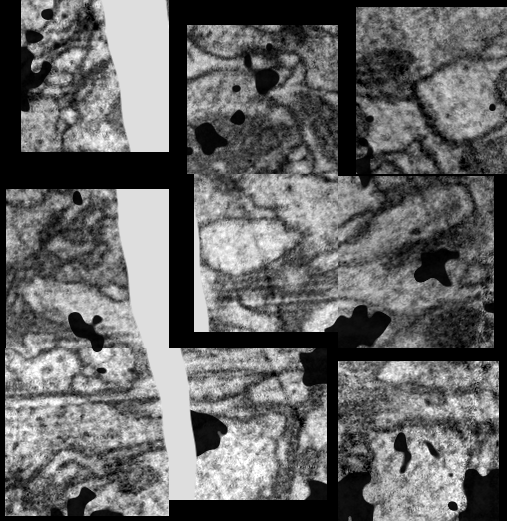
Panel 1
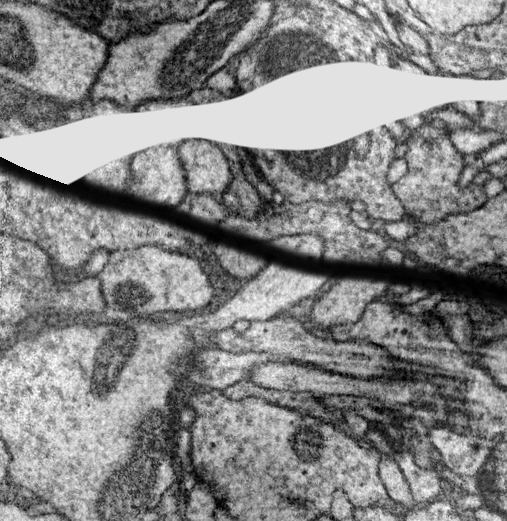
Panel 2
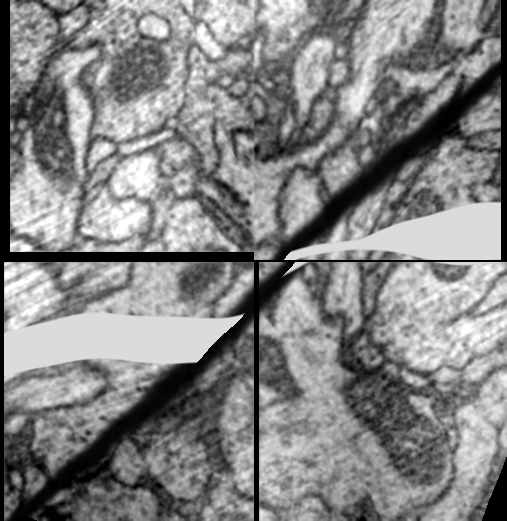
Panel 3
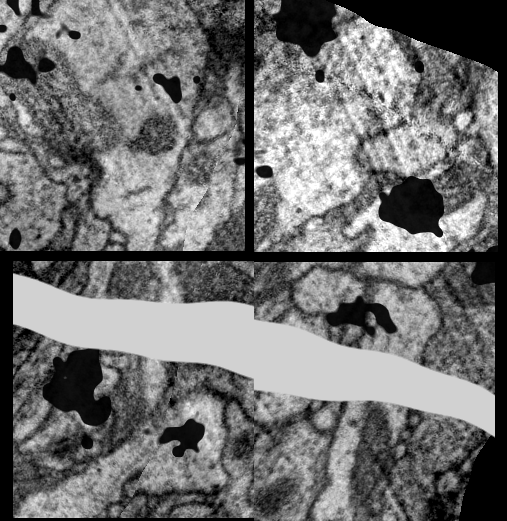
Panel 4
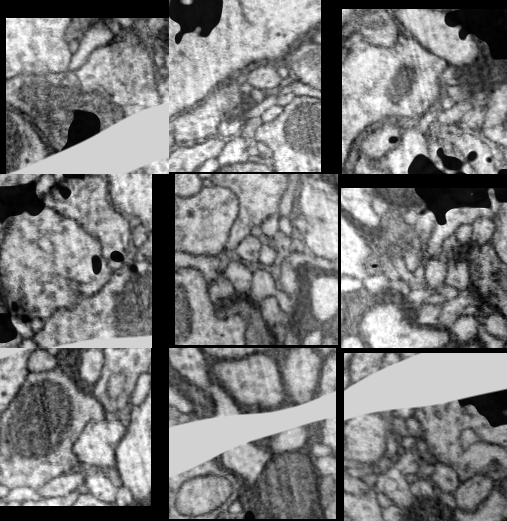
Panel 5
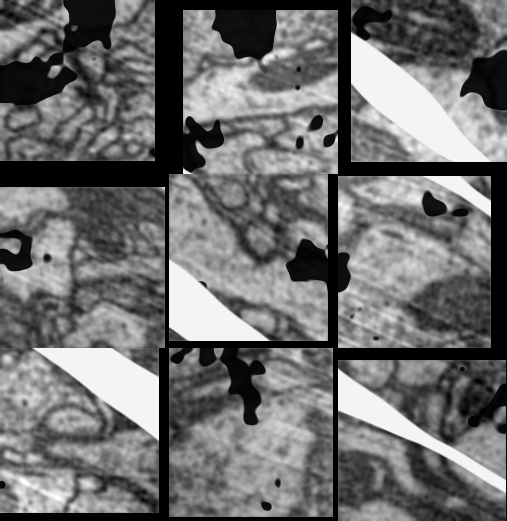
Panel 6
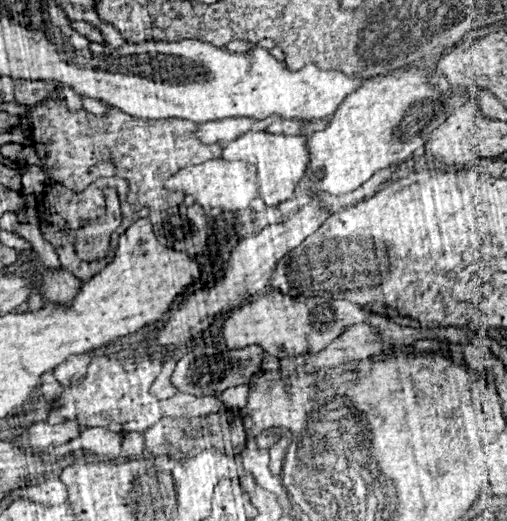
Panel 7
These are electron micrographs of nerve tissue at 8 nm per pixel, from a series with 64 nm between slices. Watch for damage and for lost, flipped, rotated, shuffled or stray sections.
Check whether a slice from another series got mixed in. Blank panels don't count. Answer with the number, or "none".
5

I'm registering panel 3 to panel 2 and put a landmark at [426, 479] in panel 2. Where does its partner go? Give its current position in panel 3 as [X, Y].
[492, 114]

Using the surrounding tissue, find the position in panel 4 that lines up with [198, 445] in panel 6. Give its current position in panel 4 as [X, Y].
[191, 34]

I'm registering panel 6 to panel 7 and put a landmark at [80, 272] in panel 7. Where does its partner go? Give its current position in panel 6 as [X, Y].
[247, 215]

